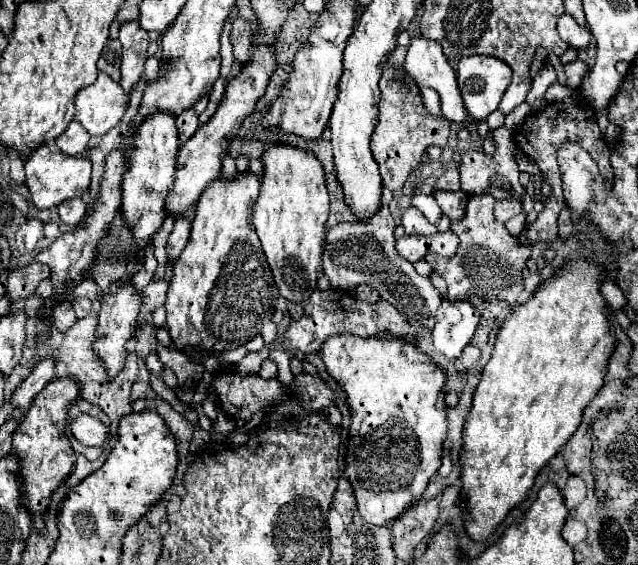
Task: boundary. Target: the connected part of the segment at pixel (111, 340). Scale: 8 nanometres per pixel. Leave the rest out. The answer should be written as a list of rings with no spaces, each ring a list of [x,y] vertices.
[[[127,282],[127,284],[119,286],[115,294],[109,294],[109,296],[103,296],[103,298],[101,298],[99,324],[97,324],[97,334],[95,334],[93,350],[95,350],[95,354],[103,360],[105,368],[107,368],[107,378],[109,378],[109,380],[113,380],[113,378],[123,370],[123,366],[125,366],[125,358],[127,358],[125,344],[127,344],[127,340],[133,336],[133,332],[135,332],[135,328],[137,328],[139,308],[141,308],[141,294],[139,294],[139,290],[133,286],[133,282]]]

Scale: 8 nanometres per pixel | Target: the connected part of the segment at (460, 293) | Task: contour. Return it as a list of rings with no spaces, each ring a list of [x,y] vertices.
[[[475,194],[469,198],[465,206],[465,214],[461,220],[451,222],[451,232],[459,238],[459,248],[453,258],[441,258],[439,254],[429,252],[425,260],[437,270],[447,282],[447,300],[459,302],[467,300],[469,304],[479,308],[481,322],[475,330],[475,338],[471,344],[475,348],[485,348],[489,340],[489,332],[499,316],[503,316],[523,292],[523,268],[527,268],[527,260],[531,256],[529,246],[517,246],[517,240],[505,230],[501,222],[493,216],[495,198],[489,194]]]

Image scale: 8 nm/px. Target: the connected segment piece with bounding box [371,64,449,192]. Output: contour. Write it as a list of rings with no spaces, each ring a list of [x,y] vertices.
[[[391,64],[383,66],[383,76],[379,80],[381,102],[379,102],[379,124],[377,132],[371,136],[373,156],[381,168],[383,186],[397,192],[403,188],[409,172],[421,162],[423,152],[435,144],[445,148],[449,140],[449,122],[445,118],[437,118],[425,110],[419,86],[413,78],[403,70]]]

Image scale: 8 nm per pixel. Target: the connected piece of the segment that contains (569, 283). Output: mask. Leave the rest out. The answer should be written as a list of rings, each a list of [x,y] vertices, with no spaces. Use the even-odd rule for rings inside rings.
[[[573,260],[573,262],[565,264],[561,270],[557,270],[553,278],[549,278],[545,284],[541,284],[539,290],[529,298],[529,302],[523,304],[523,306],[519,306],[503,322],[503,326],[499,328],[497,342],[493,346],[493,354],[491,354],[489,362],[485,364],[485,368],[481,372],[481,382],[477,386],[475,394],[473,394],[473,404],[471,404],[471,410],[469,410],[467,418],[465,418],[465,426],[463,426],[463,448],[461,448],[461,456],[459,456],[459,464],[463,468],[461,470],[461,500],[465,502],[465,510],[463,510],[465,512],[463,514],[463,520],[467,522],[465,524],[465,532],[475,542],[487,540],[495,532],[495,528],[505,520],[505,516],[509,514],[509,510],[513,510],[517,504],[521,504],[527,498],[527,492],[535,484],[535,478],[541,472],[541,468],[569,442],[569,438],[573,436],[573,432],[581,424],[581,414],[583,414],[585,406],[593,400],[593,396],[597,394],[597,390],[603,386],[605,366],[607,366],[607,360],[609,360],[609,356],[613,354],[613,348],[615,348],[615,334],[613,334],[613,328],[609,324],[609,308],[607,308],[607,302],[603,300],[603,296],[599,292],[601,278],[603,278],[601,268],[597,268],[595,264],[585,262],[585,260]]]

